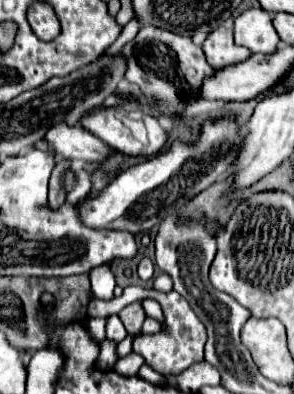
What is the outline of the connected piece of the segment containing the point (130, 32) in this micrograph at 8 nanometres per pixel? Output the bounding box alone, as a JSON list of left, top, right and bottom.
[105,17,140,56]

